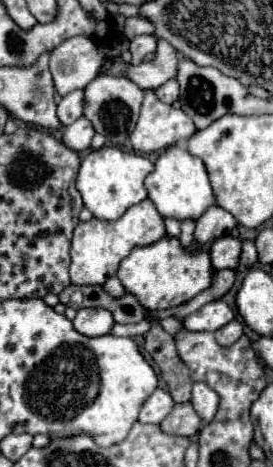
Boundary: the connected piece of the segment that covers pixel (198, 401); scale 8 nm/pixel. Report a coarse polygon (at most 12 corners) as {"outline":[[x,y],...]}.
{"outline":[[193,383],[191,403],[209,423],[219,397],[207,383]]}

